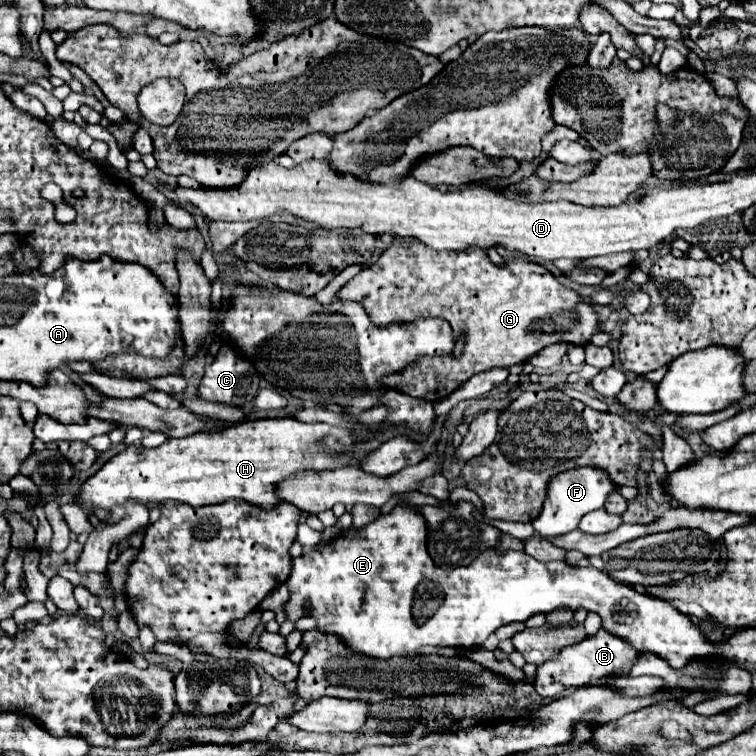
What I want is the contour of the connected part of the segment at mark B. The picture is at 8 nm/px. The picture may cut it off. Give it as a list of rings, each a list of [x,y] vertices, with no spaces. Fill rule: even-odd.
[[[599,629],[597,635],[587,637],[585,641],[569,647],[561,647],[557,661],[549,659],[541,667],[537,667],[537,675],[533,679],[533,687],[539,695],[551,697],[551,695],[563,695],[569,689],[589,687],[595,685],[603,677],[621,677],[629,675],[633,663],[639,659],[639,653],[623,639],[607,633],[605,629]]]

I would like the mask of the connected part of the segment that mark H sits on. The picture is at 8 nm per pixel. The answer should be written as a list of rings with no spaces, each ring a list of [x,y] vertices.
[[[287,417],[287,419],[245,421],[245,423],[237,423],[237,425],[213,431],[213,433],[201,431],[201,433],[193,433],[183,439],[167,439],[163,445],[159,445],[155,449],[129,445],[125,451],[121,451],[113,459],[109,459],[91,479],[87,479],[79,501],[87,513],[93,513],[93,507],[103,507],[103,509],[111,511],[111,507],[121,505],[129,499],[149,503],[151,507],[161,505],[163,501],[169,501],[169,499],[179,501],[179,503],[187,503],[191,507],[215,505],[215,503],[223,503],[227,499],[243,499],[243,501],[249,501],[249,503],[259,505],[263,509],[273,509],[273,505],[279,503],[277,493],[275,493],[277,491],[275,483],[295,475],[301,469],[319,469],[321,471],[321,469],[337,469],[337,467],[349,465],[347,459],[353,457],[353,453],[341,453],[337,457],[329,457],[321,449],[323,437],[327,433],[341,439],[341,443],[351,443],[349,431],[345,431],[345,429],[337,429],[327,423],[313,423],[313,425],[301,423],[297,419]]]

